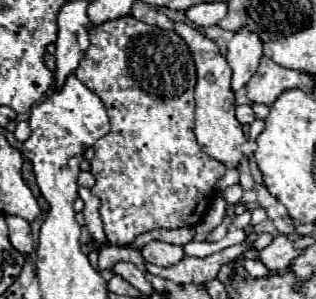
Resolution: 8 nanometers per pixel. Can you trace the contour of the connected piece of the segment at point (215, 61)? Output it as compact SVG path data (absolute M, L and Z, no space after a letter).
M174 22L174 32L188 44L194 64L196 64L196 74L198 74L198 82L196 82L196 90L194 90L194 100L196 100L196 116L194 116L194 134L198 138L200 148L220 160L222 164L226 164L226 168L234 168L240 164L242 160L242 144L246 142L244 132L242 132L242 124L236 120L234 116L234 92L230 88L230 78L232 78L232 70L226 62L226 58L220 54L216 42L212 42L210 38L206 38L204 34L200 34L196 28L188 26L186 22Z

